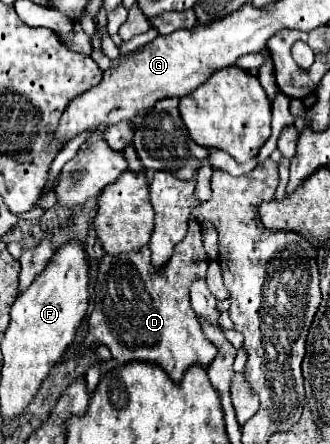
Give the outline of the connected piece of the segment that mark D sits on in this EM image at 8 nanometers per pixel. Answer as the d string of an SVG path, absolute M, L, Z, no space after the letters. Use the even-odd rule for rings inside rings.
M196 219L190 221L188 235L166 267L154 269L150 263L150 249L140 253L122 253L118 257L106 255L98 267L96 303L90 315L88 343L102 343L110 349L116 365L130 361L146 361L162 367L174 383L180 383L192 365L210 367L218 349L204 339L198 315L190 305L190 283L206 275L209 259L203 246L203 233ZM154 281L158 285L154 285Z

